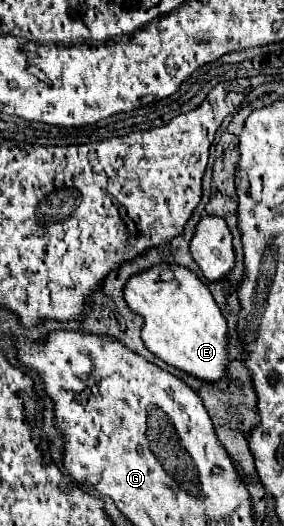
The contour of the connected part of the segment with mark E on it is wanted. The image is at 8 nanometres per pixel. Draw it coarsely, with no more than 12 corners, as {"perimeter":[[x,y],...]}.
{"perimeter":[[187,268],[131,276],[129,308],[163,362],[227,378],[227,320]]}

